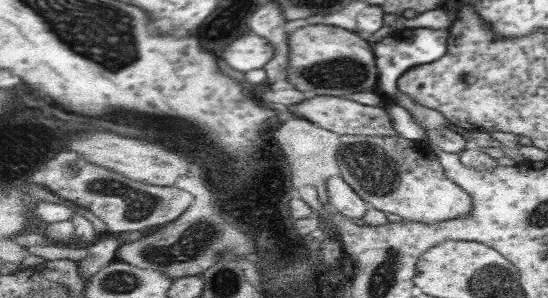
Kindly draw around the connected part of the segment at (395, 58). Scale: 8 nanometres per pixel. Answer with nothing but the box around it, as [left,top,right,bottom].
[372,27,451,101]

